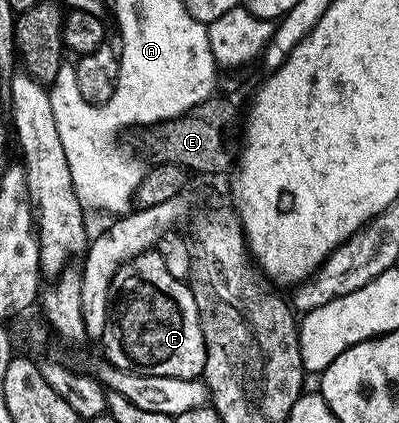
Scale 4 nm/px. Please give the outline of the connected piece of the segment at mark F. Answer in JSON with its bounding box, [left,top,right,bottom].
[100,249,205,379]

